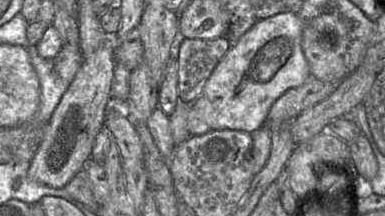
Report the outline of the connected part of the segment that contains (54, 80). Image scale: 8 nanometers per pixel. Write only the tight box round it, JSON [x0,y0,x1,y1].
[26,48,69,124]

